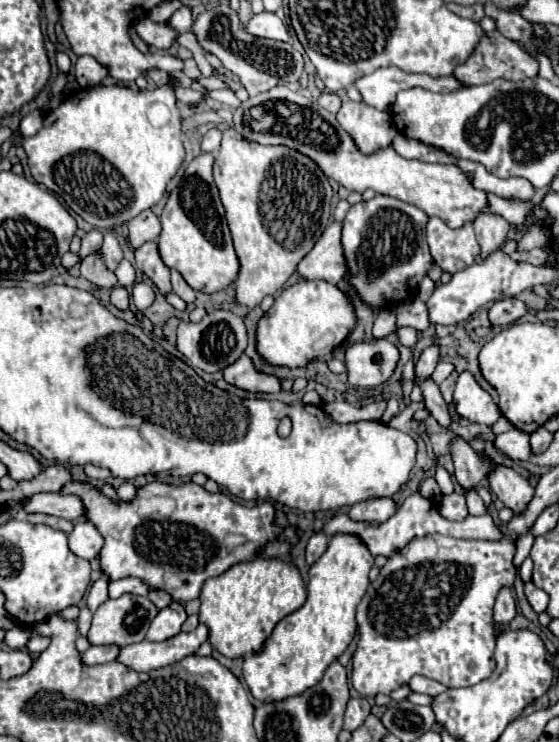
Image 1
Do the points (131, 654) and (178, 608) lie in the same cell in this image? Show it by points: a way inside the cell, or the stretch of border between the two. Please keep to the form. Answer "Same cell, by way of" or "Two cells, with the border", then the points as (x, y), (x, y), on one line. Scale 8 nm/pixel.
Two cells, with the border (146, 638), (148, 641), (162, 642), (166, 641), (166, 639), (171, 639), (172, 637), (174, 637), (174, 635), (179, 635), (181, 632)

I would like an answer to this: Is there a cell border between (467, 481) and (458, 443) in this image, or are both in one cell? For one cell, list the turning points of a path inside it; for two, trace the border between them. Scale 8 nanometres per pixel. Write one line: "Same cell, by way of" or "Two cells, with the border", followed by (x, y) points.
Same cell, by way of (468, 481), (474, 471)

